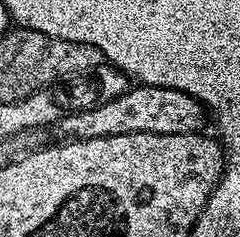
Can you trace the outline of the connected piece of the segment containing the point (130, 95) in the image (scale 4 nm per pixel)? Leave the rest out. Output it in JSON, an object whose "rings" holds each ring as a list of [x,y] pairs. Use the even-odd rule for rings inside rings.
{"rings":[[[137,85],[100,107],[66,115],[59,120],[57,130],[63,137],[70,137],[72,140],[113,137],[125,133],[199,133],[204,130],[203,122],[206,119],[209,119],[209,115],[203,104],[189,93],[172,87]]]}

